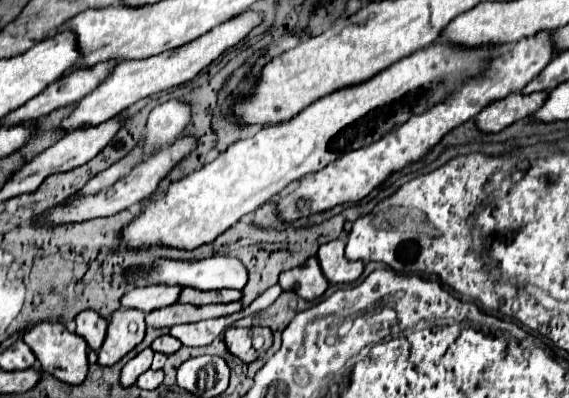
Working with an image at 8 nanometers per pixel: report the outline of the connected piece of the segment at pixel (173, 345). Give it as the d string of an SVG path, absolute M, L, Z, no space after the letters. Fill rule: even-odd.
M170 334L158 336L158 338L152 342L152 350L154 350L154 352L164 352L164 354L172 354L172 352L176 352L180 346L182 346L182 342L180 342L180 340L174 340Z

